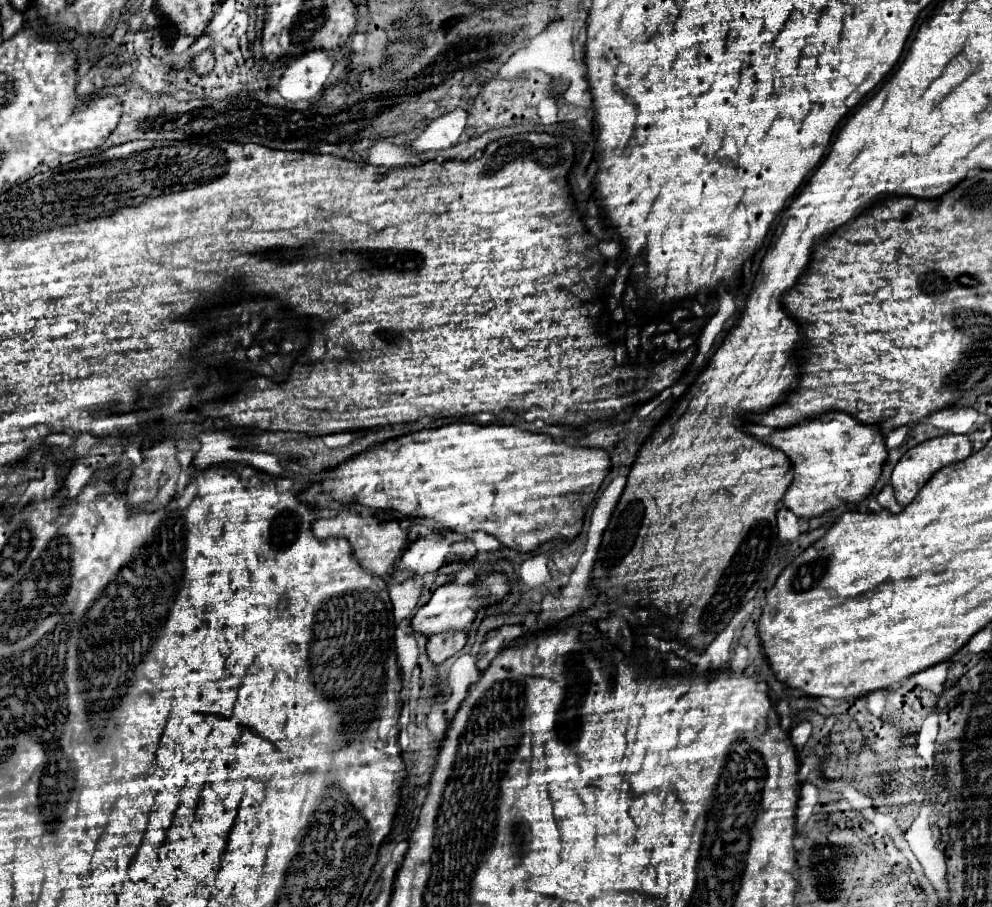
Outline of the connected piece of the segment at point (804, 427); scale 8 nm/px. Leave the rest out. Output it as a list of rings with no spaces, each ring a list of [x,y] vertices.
[[[830,411],[820,417],[808,417],[786,429],[776,429],[762,443],[782,451],[794,469],[794,481],[784,493],[782,505],[796,517],[816,517],[840,503],[860,503],[876,485],[888,449],[882,433],[872,425],[862,425],[848,413]]]

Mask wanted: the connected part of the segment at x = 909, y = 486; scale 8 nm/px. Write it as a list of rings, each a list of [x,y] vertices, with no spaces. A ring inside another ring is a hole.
[[[942,435],[936,439],[928,439],[920,445],[916,445],[914,449],[908,449],[904,453],[904,457],[896,463],[894,471],[892,471],[892,487],[894,487],[894,495],[896,501],[906,507],[914,501],[914,497],[918,495],[918,491],[926,485],[926,481],[942,467],[950,465],[950,463],[958,463],[962,459],[966,459],[972,453],[972,443],[968,439],[968,435]]]

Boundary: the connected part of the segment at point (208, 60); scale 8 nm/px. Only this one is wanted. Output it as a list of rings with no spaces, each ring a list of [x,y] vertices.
[[[202,51],[202,53],[196,55],[196,59],[194,59],[192,65],[194,65],[194,71],[196,71],[198,75],[206,75],[206,73],[210,73],[212,67],[214,67],[214,57],[212,57],[210,51]]]

